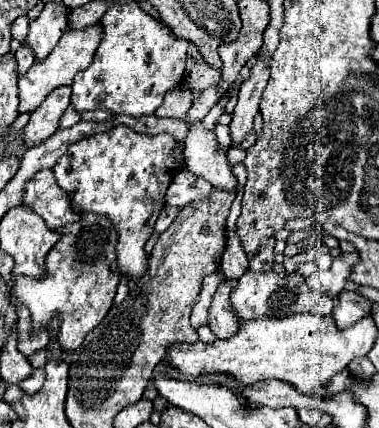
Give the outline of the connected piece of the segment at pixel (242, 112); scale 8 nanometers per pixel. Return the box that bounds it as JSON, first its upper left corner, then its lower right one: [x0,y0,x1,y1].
[229,52,269,146]

